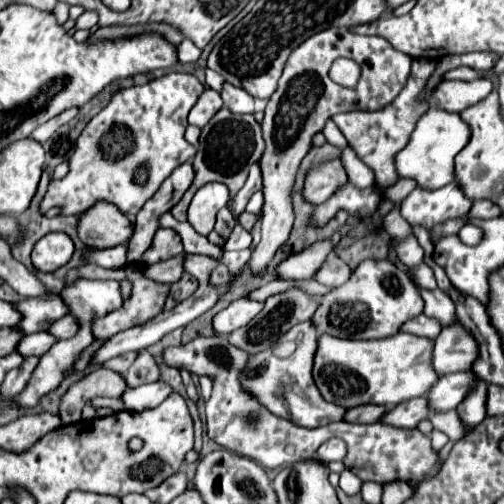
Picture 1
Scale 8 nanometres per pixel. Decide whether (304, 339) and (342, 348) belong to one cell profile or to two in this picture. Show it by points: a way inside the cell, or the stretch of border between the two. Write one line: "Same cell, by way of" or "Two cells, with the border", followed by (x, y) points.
Two cells, with the border (320, 334), (316, 344), (312, 376), (321, 397), (329, 403), (335, 403), (336, 406), (344, 407), (344, 410)

